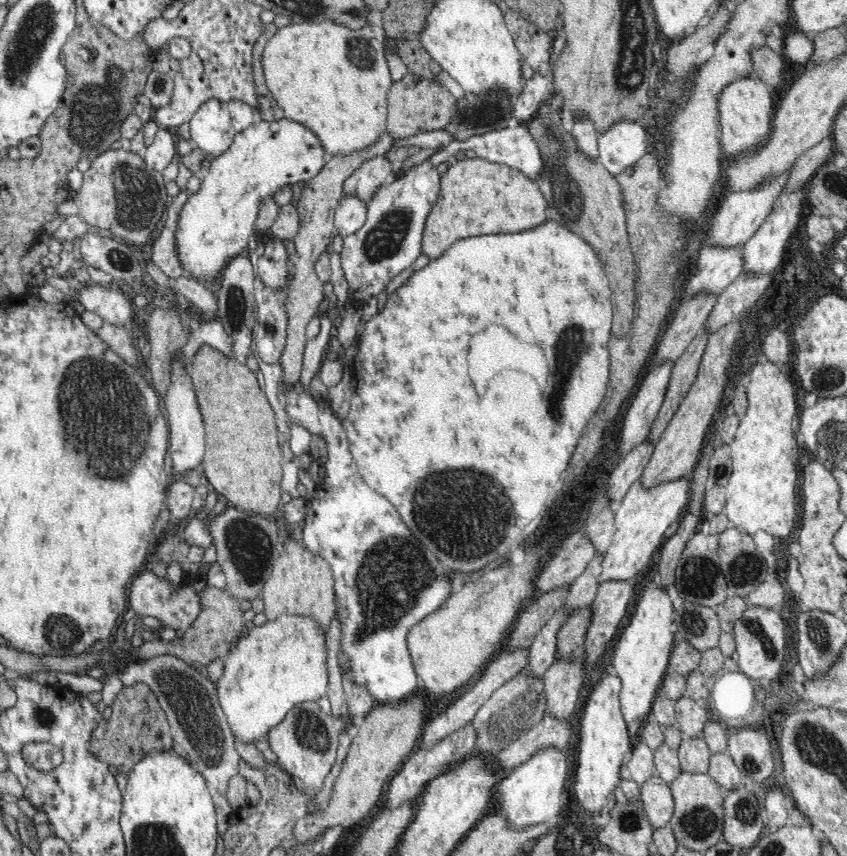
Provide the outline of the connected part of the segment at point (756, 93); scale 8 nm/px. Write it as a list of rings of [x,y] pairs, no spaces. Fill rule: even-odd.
[[[752,74],[732,80],[722,88],[720,98],[718,98],[718,122],[721,127],[721,149],[728,160],[734,160],[740,154],[752,150],[754,146],[764,144],[771,136],[772,116],[774,116],[772,97],[772,90]]]

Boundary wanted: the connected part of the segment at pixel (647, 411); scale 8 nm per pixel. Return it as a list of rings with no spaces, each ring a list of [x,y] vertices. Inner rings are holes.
[[[676,361],[662,362],[654,366],[644,378],[636,396],[632,398],[630,407],[624,414],[620,443],[617,448],[621,457],[646,439],[654,418],[660,413],[669,386],[668,380],[675,365]]]

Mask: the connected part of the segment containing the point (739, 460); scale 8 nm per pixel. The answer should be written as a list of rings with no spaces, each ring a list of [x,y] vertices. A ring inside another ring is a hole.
[[[770,361],[758,362],[751,367],[750,372],[743,377],[748,396],[748,409],[740,416],[740,424],[736,430],[736,438],[730,444],[729,450],[732,458],[732,478],[726,486],[728,498],[724,513],[730,520],[731,526],[740,529],[749,535],[756,532],[765,532],[779,540],[790,540],[797,528],[798,512],[798,480],[802,471],[800,454],[803,447],[797,438],[798,404],[794,384],[789,376],[784,376],[778,366]]]

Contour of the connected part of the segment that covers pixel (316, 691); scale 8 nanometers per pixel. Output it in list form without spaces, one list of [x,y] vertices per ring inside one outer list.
[[[281,615],[276,621],[268,621],[261,626],[254,626],[248,636],[240,638],[229,656],[224,659],[222,676],[216,683],[217,697],[226,715],[230,730],[242,746],[260,746],[268,740],[268,730],[278,726],[288,711],[298,704],[316,702],[326,696],[328,673],[326,670],[326,632],[321,626],[302,615]]]

